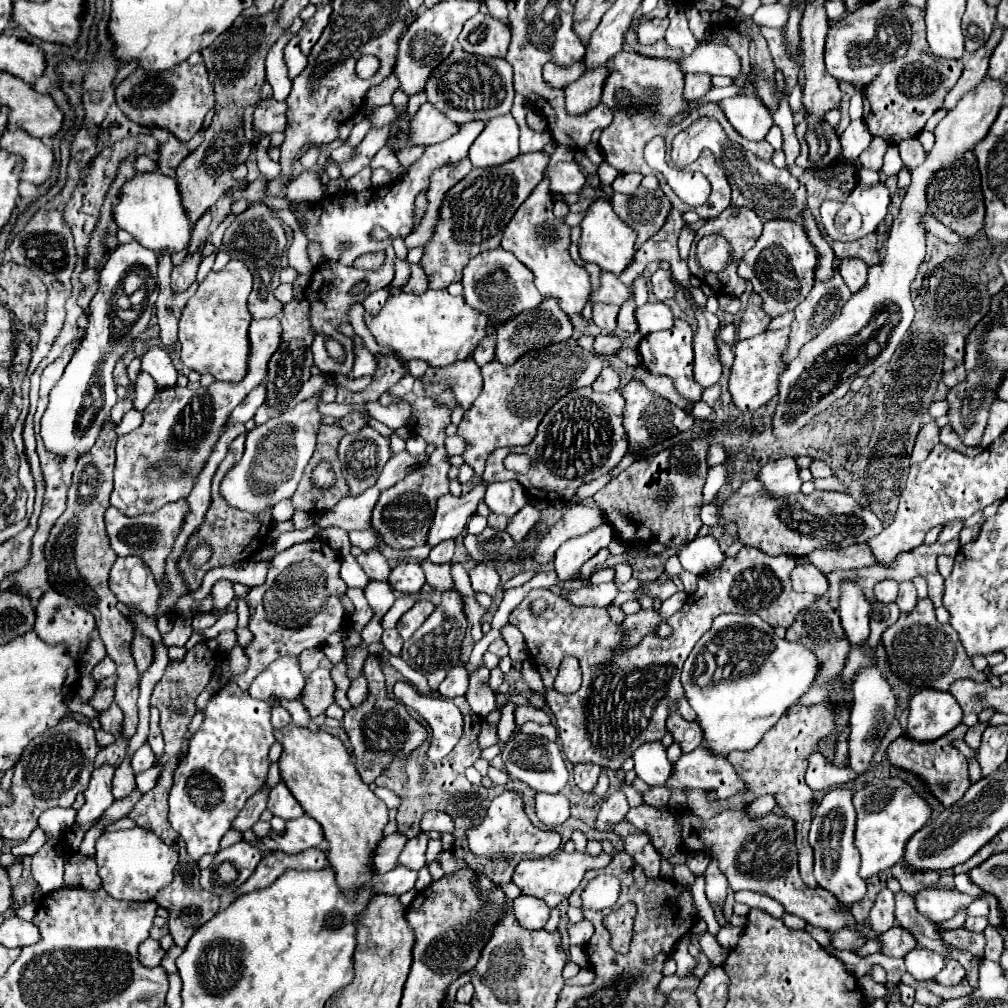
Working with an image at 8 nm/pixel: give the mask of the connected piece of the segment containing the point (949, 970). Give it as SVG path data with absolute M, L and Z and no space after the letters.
M946 960L944 970L936 976L936 982L942 986L956 986L964 980L964 968L956 960Z

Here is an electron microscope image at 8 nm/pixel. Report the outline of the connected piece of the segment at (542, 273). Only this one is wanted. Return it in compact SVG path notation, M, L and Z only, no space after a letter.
M542 180L508 222L508 228L502 236L502 248L510 250L522 264L526 264L534 272L536 288L544 298L556 298L560 308L568 316L572 316L580 314L584 304L588 302L590 274L570 258L570 228L564 224L564 220L552 214L552 204L554 200L548 190L548 180Z

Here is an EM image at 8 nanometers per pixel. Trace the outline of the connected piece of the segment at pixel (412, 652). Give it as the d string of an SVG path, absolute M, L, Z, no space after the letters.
M444 592L438 608L412 634L412 638L404 642L402 658L410 664L410 668L414 668L416 672L422 672L428 678L428 684L432 690L438 690L440 682L460 662L460 650L462 650L462 640L464 640L466 628L468 628L468 620L464 616L464 604L462 604L460 594L458 592Z

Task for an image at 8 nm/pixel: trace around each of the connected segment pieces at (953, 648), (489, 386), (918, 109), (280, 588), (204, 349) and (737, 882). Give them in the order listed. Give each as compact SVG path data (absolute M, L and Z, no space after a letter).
M924 598L914 610L900 614L898 622L888 626L882 634L882 644L890 662L890 670L914 690L942 690L946 692L954 680L972 678L972 660L966 656L956 630L950 624L940 624L934 614L934 604Z
M574 338L568 342L550 344L542 350L530 350L510 366L504 366L498 360L484 364L484 388L468 408L468 414L464 414L456 432L466 440L462 458L474 470L474 478L482 476L486 456L492 450L530 444L548 408L552 408L552 404L556 404L568 392L592 386L602 368L604 358L592 356L590 350L582 350Z
M904 6L904 12L910 16L912 38L908 54L900 60L888 62L878 78L872 84L862 88L864 96L864 122L874 136L888 140L888 144L898 144L902 140L914 138L922 132L926 120L940 108L948 90L958 82L964 62L962 60L944 60L928 52L928 42L924 36L924 10L916 6Z
M320 538L276 554L266 582L258 588L250 588L246 596L250 606L248 628L254 638L244 648L248 668L234 676L236 684L248 690L252 680L280 656L296 656L306 648L320 648L330 634L340 632L346 624L346 612L338 596L344 592L346 584L340 578L340 558Z
M230 260L226 268L218 274L210 272L206 280L198 286L196 294L188 300L180 322L178 322L178 342L182 346L180 358L182 362L200 374L212 374L220 382L236 382L244 378L244 370L248 366L248 326L252 316L248 312L248 294L252 292L252 272L240 260Z
M744 806L740 810L724 810L710 820L702 820L692 810L682 810L676 814L676 820L682 826L682 846L688 852L706 852L716 858L718 868L728 878L728 884L734 892L752 890L768 894L770 898L778 900L786 912L804 918L808 924L826 932L840 930L844 924L848 924L844 916L836 916L836 912L832 912L832 908L836 908L836 900L832 900L830 892L824 892L822 888L808 888L802 882L798 874L796 828L792 818L774 812L762 818L748 818Z

